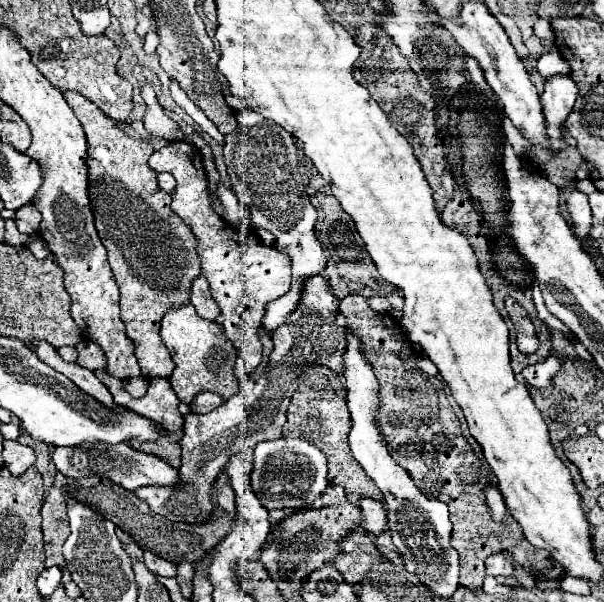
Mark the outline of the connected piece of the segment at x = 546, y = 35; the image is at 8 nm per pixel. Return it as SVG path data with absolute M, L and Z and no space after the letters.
M538 19L536 23L534 23L534 35L538 37L538 39L554 39L554 33L552 33L552 27L550 27L550 23L548 21L544 21L544 19Z

